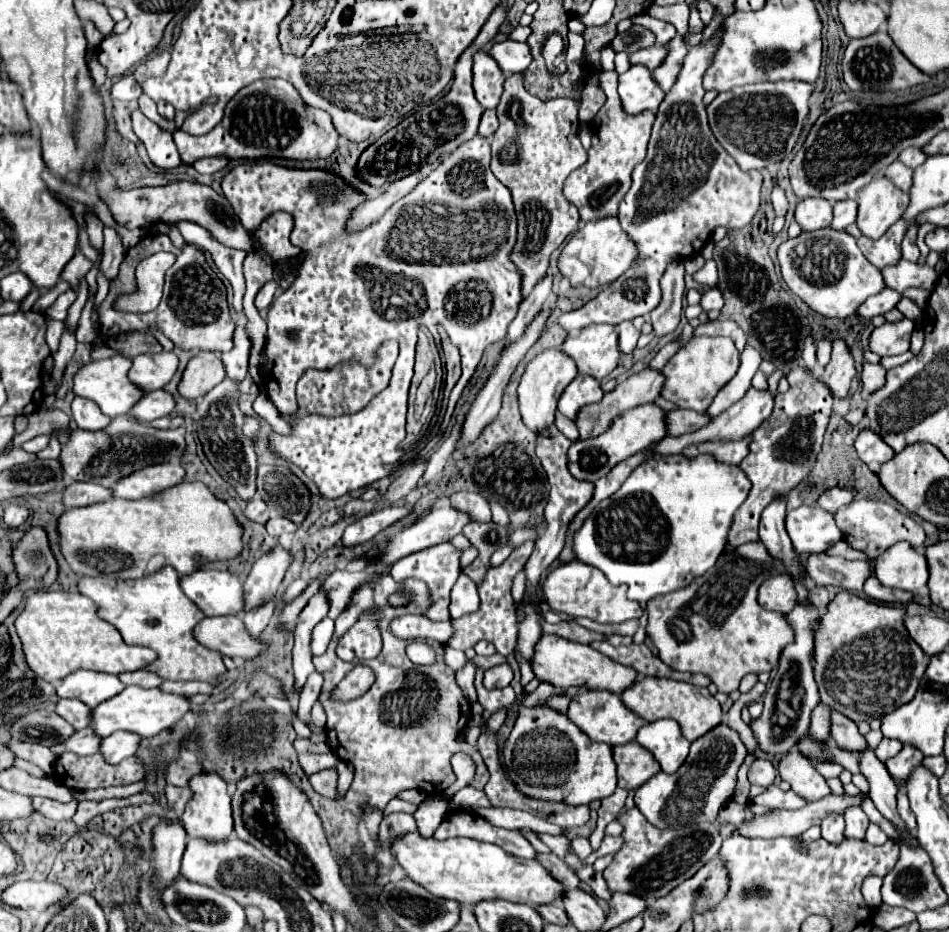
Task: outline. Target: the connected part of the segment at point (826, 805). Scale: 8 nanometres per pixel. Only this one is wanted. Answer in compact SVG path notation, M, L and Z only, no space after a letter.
M829 794L827 798L821 798L817 802L809 802L805 808L801 810L771 810L765 816L753 816L751 820L745 820L739 828L737 834L745 836L745 838L777 838L777 836L801 836L807 828L811 826L819 826L821 818L825 818L825 814L843 814L849 806L859 806L861 804L863 794L859 796L835 796Z

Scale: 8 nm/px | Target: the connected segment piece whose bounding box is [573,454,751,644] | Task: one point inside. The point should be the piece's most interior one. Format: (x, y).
(669, 522)

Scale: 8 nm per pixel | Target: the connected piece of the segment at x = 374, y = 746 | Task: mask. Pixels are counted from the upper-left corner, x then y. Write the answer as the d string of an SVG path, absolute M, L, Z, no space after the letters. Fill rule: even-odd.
M363 556L361 560L365 562L367 568L377 570L381 574L377 580L371 580L353 592L355 598L363 598L363 602L369 600L369 604L361 602L361 606L359 604L349 606L345 614L335 620L337 628L335 628L335 634L327 652L313 658L315 670L320 672L324 679L319 700L327 712L327 744L339 760L351 762L355 766L355 778L353 778L351 788L345 794L345 802L351 806L353 814L361 816L363 806L375 806L383 810L391 798L395 798L399 792L409 790L409 788L419 788L431 794L441 794L447 786L455 782L455 774L451 770L449 760L457 750L463 750L475 758L477 772L470 786L483 790L489 780L489 770L481 754L475 750L476 747L469 744L464 746L455 740L457 734L469 722L471 706L467 698L463 696L461 688L457 686L455 672L443 660L444 646L435 640L426 640L435 650L436 662L433 666L415 666L405 656L407 642L393 638L389 634L389 622L393 616L411 612L424 614L427 611L431 605L427 586L415 578L409 578L405 582L395 582L391 576L391 566L379 560L377 556ZM401 587L405 587L411 593L410 602L407 608L391 608L387 598ZM363 610L381 612L381 620L379 620L379 630L383 638L381 654L369 662L363 662L375 672L375 682L363 696L349 700L349 702L339 702L339 700L335 702L331 698L331 690L335 688L333 684L337 684L337 680L344 678L345 672L351 670L349 664L343 662L335 654L337 640L349 628L349 616L357 616ZM335 724L337 724L337 738L335 738Z

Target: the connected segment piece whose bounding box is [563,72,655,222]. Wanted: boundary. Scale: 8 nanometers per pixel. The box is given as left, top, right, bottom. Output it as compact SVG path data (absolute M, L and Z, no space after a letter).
M601 72L599 82L601 82L601 90L607 96L607 102L601 106L601 110L591 120L593 146L589 150L589 160L585 166L569 174L569 178L565 180L565 188L563 188L565 198L577 206L581 222L617 216L617 208L631 186L631 172L645 158L651 126L655 120L655 112L649 112L649 110L641 112L639 116L631 116L623 112L623 106L617 94L615 72Z

